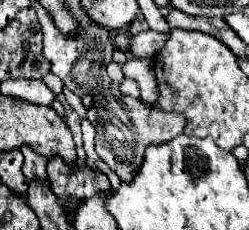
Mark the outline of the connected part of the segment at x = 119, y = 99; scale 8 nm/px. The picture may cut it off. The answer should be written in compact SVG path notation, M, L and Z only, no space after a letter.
M109 63L107 73L111 77L111 87L105 93L93 95L93 103L87 111L87 119L91 121L91 125L97 131L97 135L95 135L97 155L109 165L111 171L115 171L119 175L121 181L129 181L129 177L133 177L133 171L137 171L143 161L145 147L157 145L157 143L167 143L173 137L181 135L185 129L185 117L181 117L177 113L157 111L157 109L145 105L141 99L123 95L119 89L119 85L123 81L123 73L117 63Z

